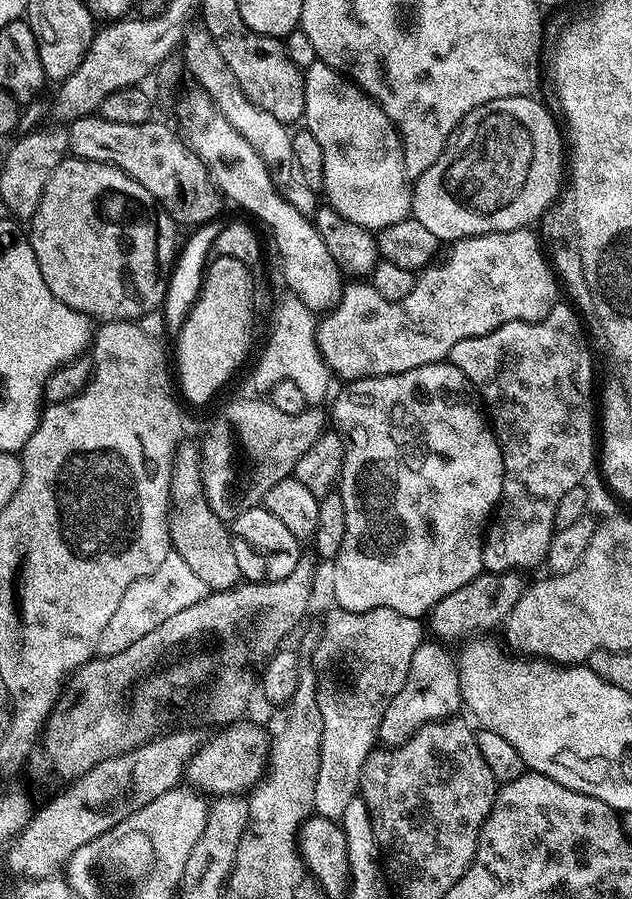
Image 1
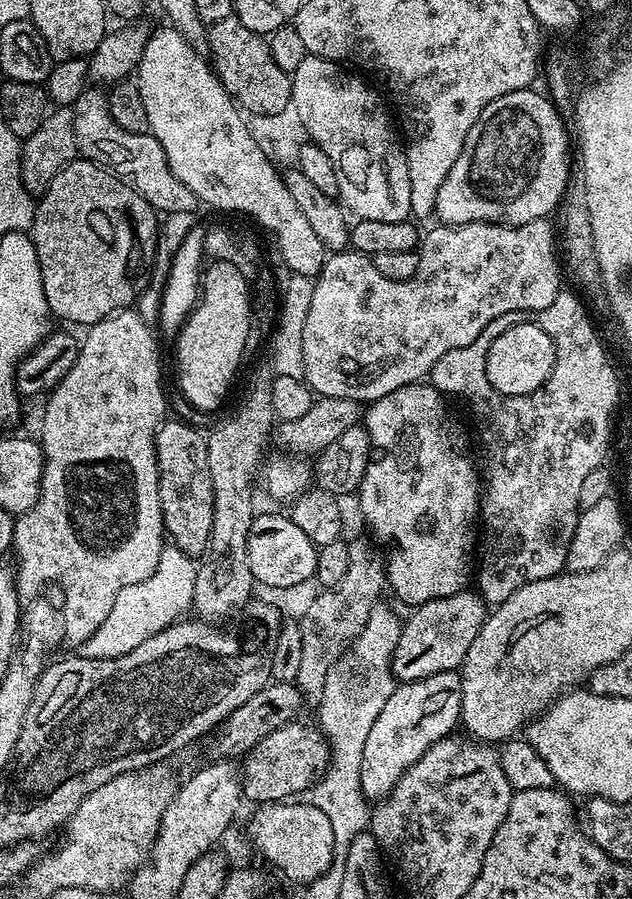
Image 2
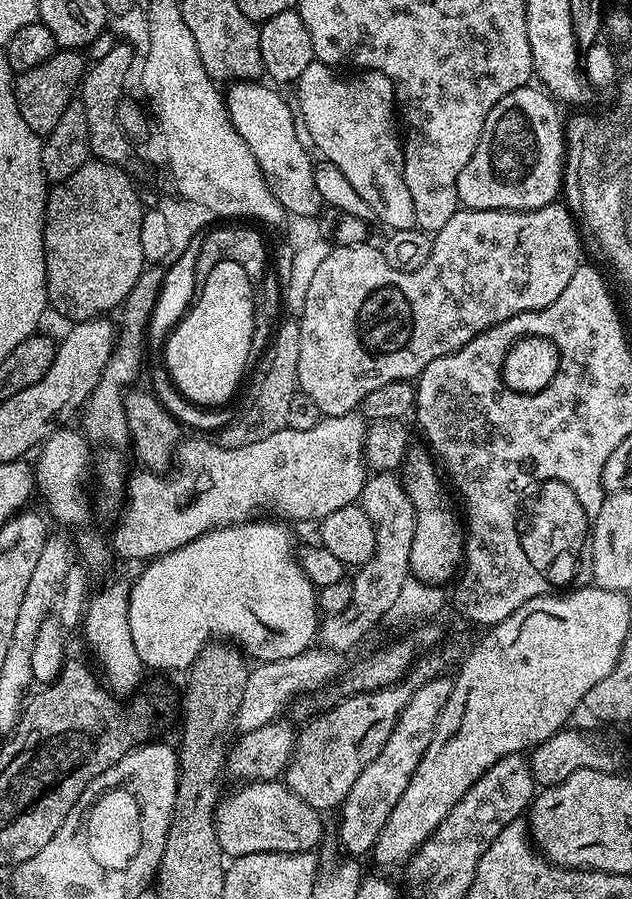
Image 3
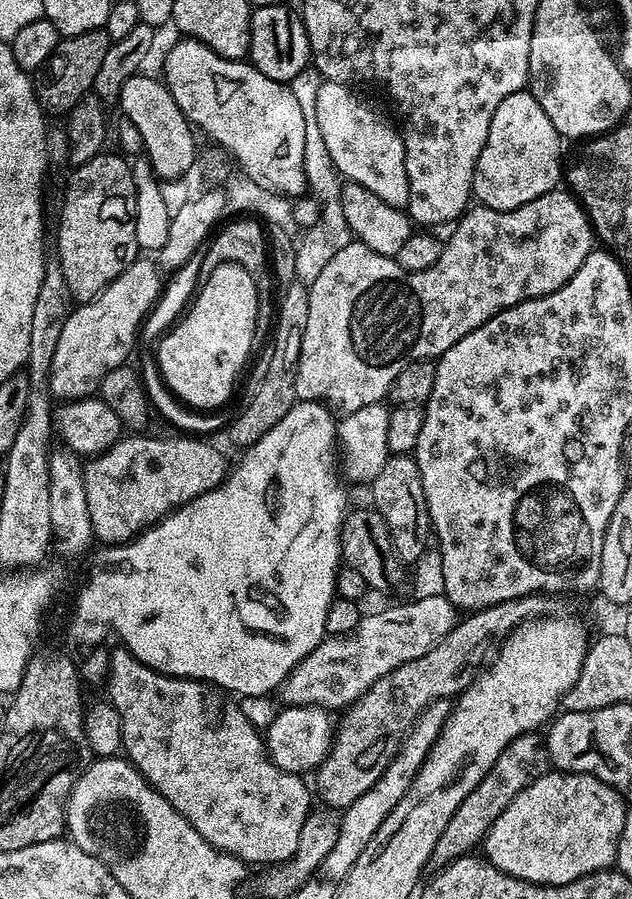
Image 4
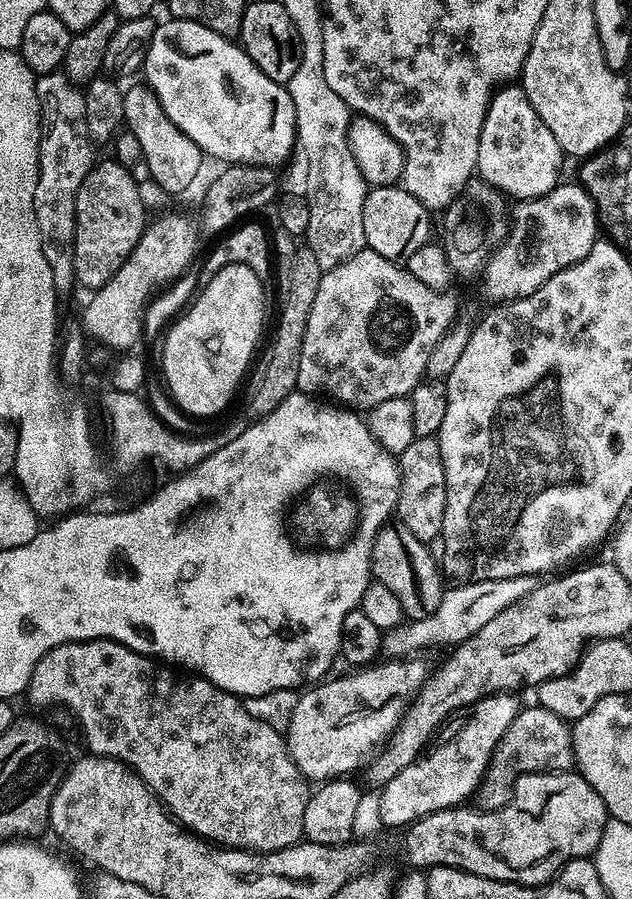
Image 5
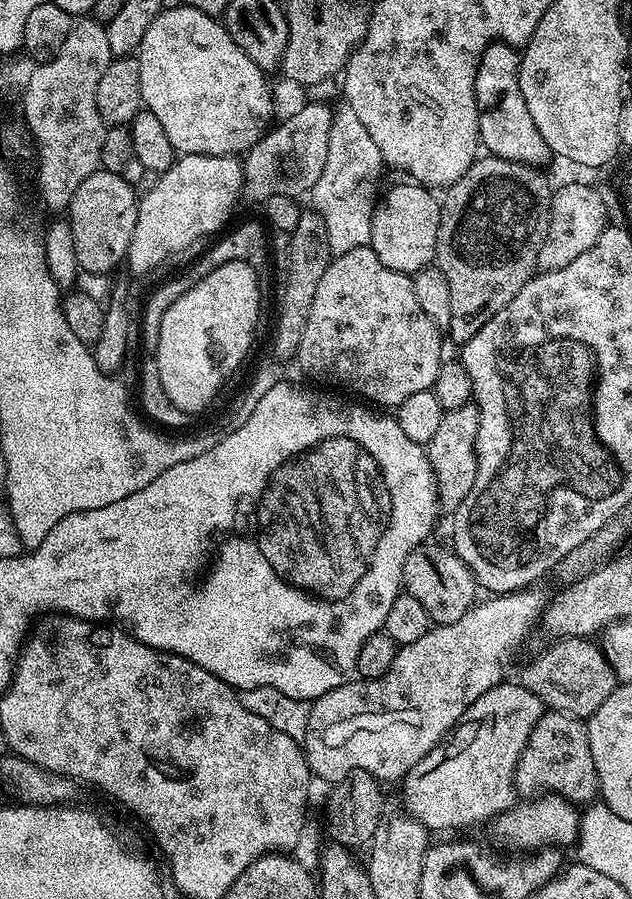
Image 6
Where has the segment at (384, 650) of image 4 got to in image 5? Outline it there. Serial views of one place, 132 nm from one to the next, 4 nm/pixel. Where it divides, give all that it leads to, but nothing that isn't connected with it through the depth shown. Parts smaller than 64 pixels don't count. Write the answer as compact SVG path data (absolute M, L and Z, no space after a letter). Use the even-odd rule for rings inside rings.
M519 576L502 580L474 580L471 584L457 583L444 593L442 602L434 614L421 620L405 622L398 628L391 629L385 635L382 645L385 653L392 658L412 658L424 654L427 648L440 648L443 644L457 646L464 640L469 640L490 618L502 614L508 606L514 606L522 598L526 598L538 585L535 576Z

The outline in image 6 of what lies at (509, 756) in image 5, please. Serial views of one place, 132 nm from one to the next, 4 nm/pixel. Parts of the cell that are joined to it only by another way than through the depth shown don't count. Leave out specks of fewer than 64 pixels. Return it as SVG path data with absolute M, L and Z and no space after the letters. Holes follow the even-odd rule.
M545 711L534 726L526 742L526 750L522 752L522 758L516 767L516 786L521 793L528 792L524 794L551 794L560 796L573 806L591 805L597 799L600 783L598 770L594 770L594 754L590 754L587 723L583 719L567 716L565 712Z

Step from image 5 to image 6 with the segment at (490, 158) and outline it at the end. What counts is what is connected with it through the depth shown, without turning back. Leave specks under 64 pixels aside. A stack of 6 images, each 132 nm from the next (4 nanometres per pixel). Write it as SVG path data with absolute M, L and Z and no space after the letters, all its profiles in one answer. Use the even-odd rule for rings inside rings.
M497 42L484 51L478 62L474 90L476 91L476 109L480 115L480 143L485 153L503 160L544 166L544 163L550 160L550 153L542 134L538 134L538 126L534 126L534 118L530 118L530 110L526 110L526 98L522 98L520 57L521 53L513 45Z

